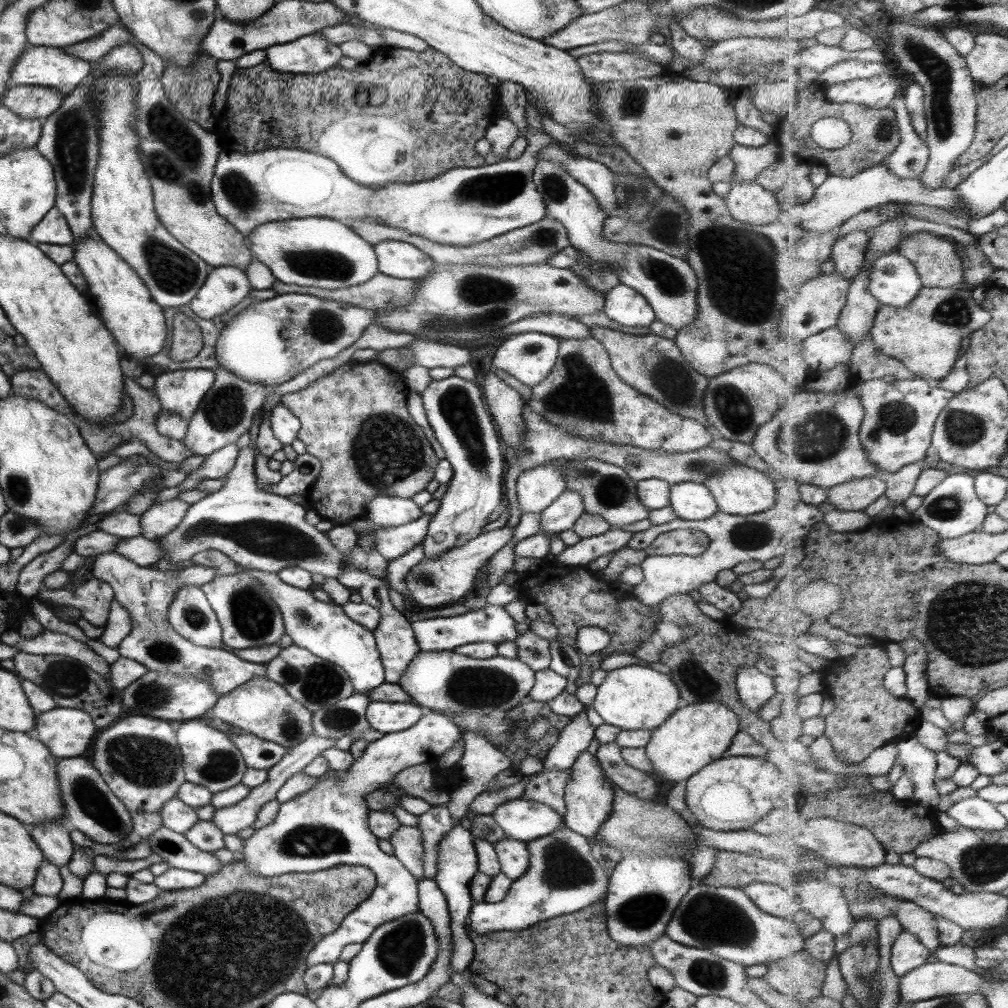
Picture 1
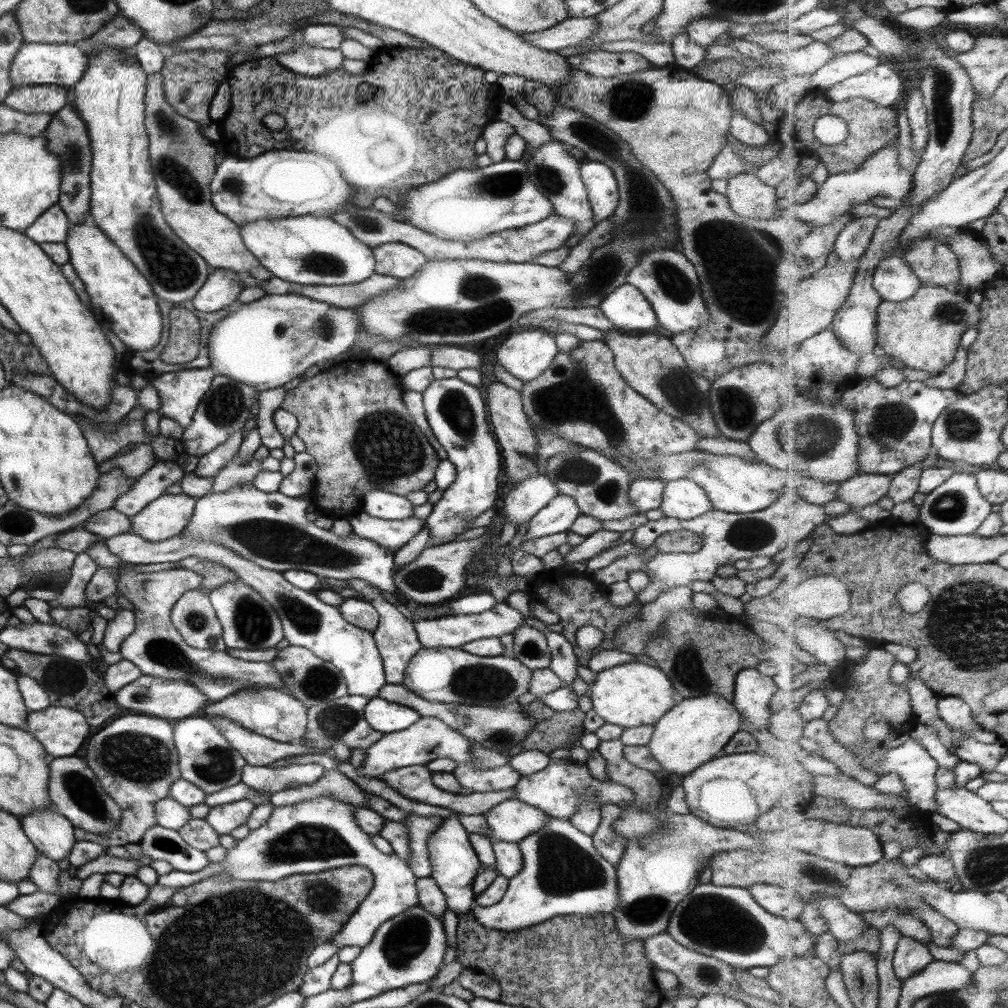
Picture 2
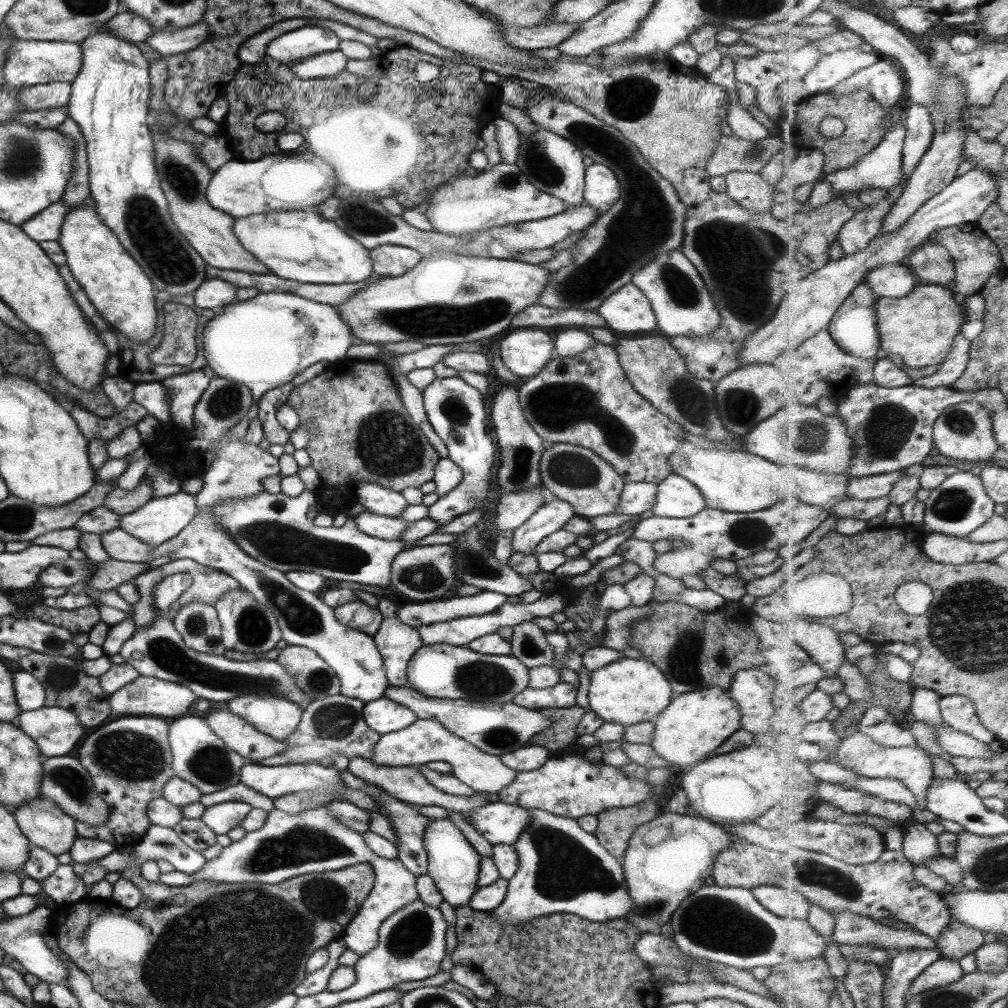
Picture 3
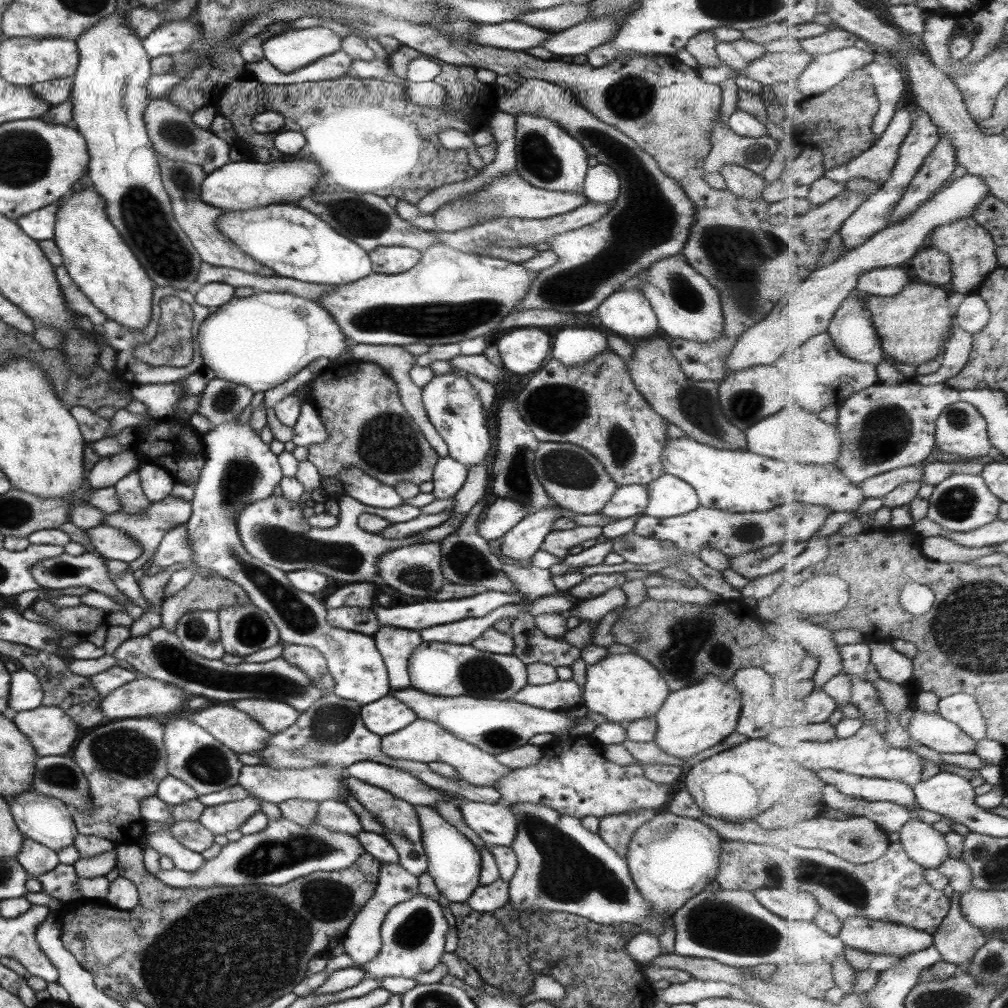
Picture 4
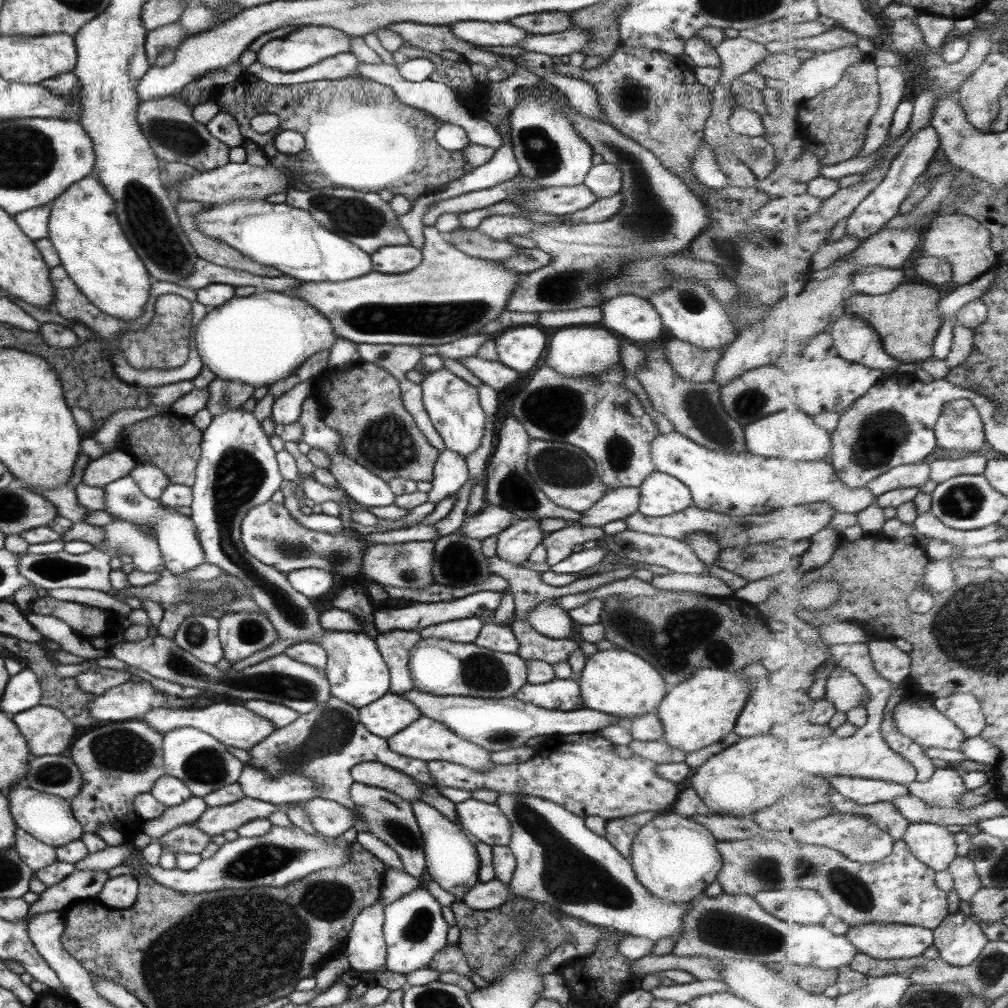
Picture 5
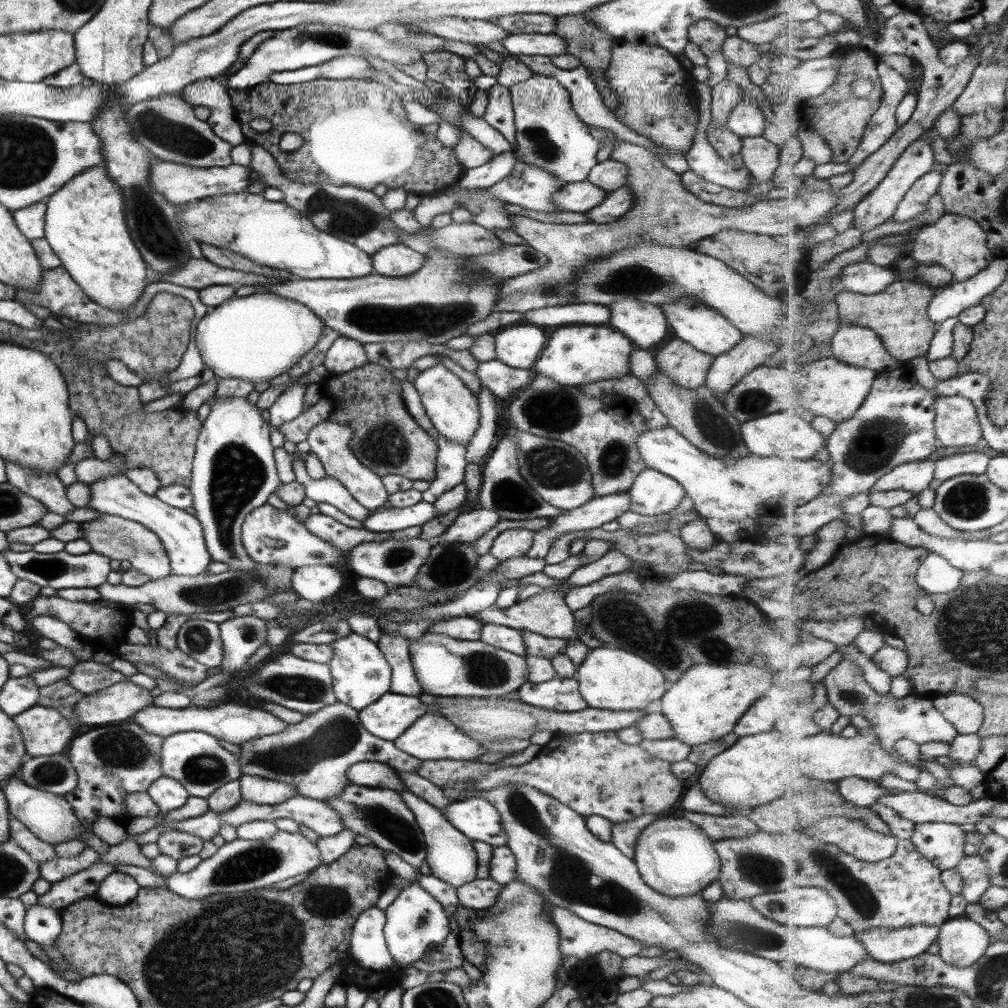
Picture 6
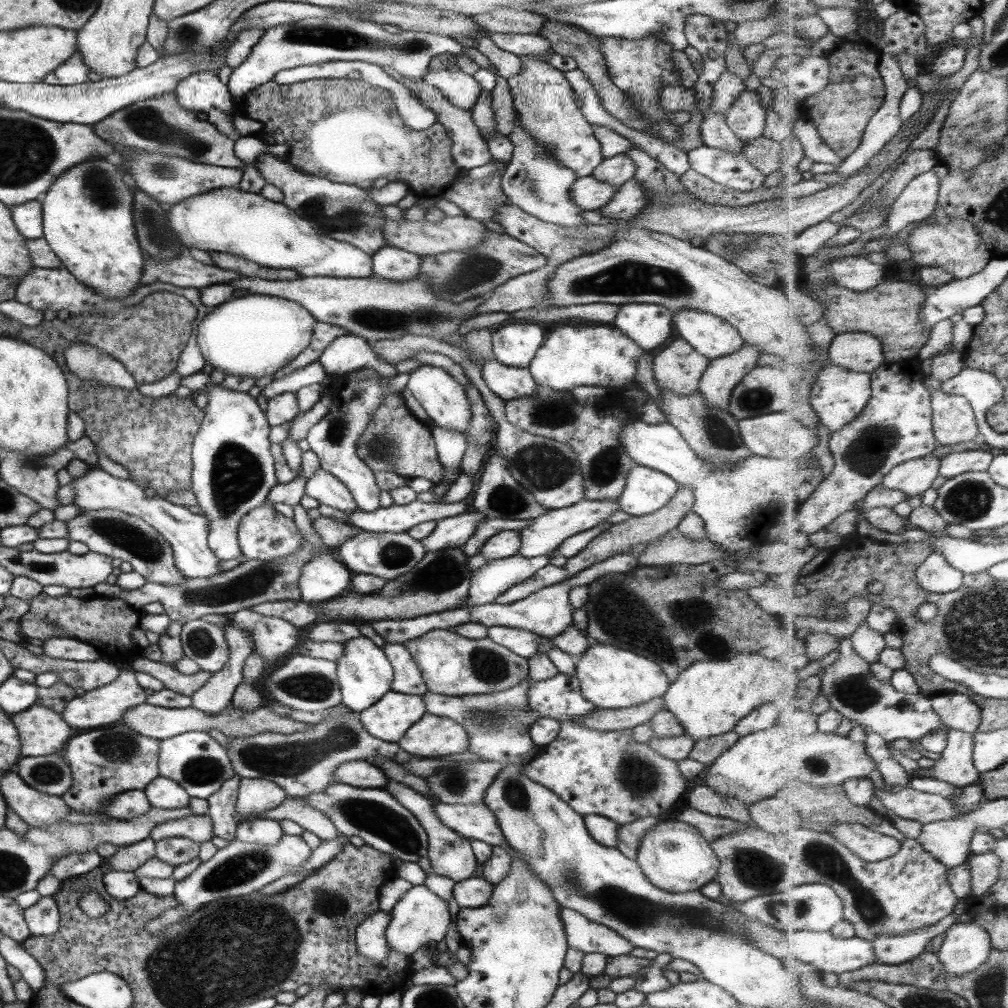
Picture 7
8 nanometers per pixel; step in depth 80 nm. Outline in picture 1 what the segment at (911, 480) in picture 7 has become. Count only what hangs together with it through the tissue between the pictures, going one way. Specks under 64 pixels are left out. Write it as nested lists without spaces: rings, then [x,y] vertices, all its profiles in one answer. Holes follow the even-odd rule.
[[[882,477],[863,478],[828,487],[828,502],[845,511],[863,511],[886,494],[887,483]]]

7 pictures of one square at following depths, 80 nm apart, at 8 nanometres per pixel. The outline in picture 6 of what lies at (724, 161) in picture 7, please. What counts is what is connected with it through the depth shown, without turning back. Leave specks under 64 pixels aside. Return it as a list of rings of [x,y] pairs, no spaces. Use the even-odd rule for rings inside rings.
[[[694,66],[690,70],[690,74],[695,80],[694,89],[697,98],[698,109],[698,121],[695,126],[695,136],[693,136],[693,144],[691,148],[684,154],[684,159],[688,164],[689,171],[696,174],[699,178],[709,182],[711,184],[718,185],[721,188],[727,188],[737,191],[742,191],[755,183],[751,174],[747,169],[741,166],[741,169],[733,169],[725,164],[723,160],[719,158],[719,155],[715,152],[715,149],[709,144],[706,139],[706,129],[710,123],[709,102],[711,100],[710,92],[711,87],[707,86],[706,82],[709,79],[710,70],[706,66]]]

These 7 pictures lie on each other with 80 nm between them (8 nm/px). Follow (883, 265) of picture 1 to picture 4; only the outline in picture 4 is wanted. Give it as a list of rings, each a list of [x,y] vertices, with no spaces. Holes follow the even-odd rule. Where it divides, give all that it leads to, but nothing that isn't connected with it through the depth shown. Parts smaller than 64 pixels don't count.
[[[879,267],[860,278],[857,290],[866,295],[895,296],[902,294],[909,283],[907,272],[900,267]]]

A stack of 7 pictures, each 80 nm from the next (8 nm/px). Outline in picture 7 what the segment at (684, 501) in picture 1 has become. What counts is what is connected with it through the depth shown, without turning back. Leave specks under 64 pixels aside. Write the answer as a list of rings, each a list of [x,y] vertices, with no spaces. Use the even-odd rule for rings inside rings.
[[[634,466],[624,480],[618,510],[639,517],[663,508],[677,492],[678,484],[666,474],[646,466]]]

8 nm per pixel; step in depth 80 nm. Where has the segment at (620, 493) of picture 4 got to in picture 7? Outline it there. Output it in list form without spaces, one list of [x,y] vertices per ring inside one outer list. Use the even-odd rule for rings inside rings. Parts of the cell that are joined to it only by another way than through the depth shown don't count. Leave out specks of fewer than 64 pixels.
[[[587,499],[580,500],[567,508],[559,508],[557,510],[548,509],[541,516],[532,519],[532,523],[521,530],[517,530],[520,534],[520,547],[518,554],[523,558],[535,558],[537,556],[545,556],[549,551],[557,548],[565,539],[570,536],[583,532],[606,522],[606,520],[618,511],[618,499],[590,501]]]

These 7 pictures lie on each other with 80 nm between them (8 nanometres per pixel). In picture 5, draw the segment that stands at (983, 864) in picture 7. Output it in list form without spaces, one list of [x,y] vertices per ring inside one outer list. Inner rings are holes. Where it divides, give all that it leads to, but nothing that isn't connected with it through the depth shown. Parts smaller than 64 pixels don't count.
[[[957,857],[947,870],[954,880],[954,888],[961,901],[970,901],[983,886],[975,863],[967,857]]]

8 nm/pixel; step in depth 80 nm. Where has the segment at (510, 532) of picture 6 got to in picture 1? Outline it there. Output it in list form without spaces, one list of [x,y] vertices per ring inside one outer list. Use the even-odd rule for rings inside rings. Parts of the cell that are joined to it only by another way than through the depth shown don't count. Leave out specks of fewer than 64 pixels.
[[[572,487],[561,494],[540,512],[540,525],[538,532],[557,534],[565,529],[571,529],[573,523],[584,512],[584,502],[579,493],[572,491]]]

